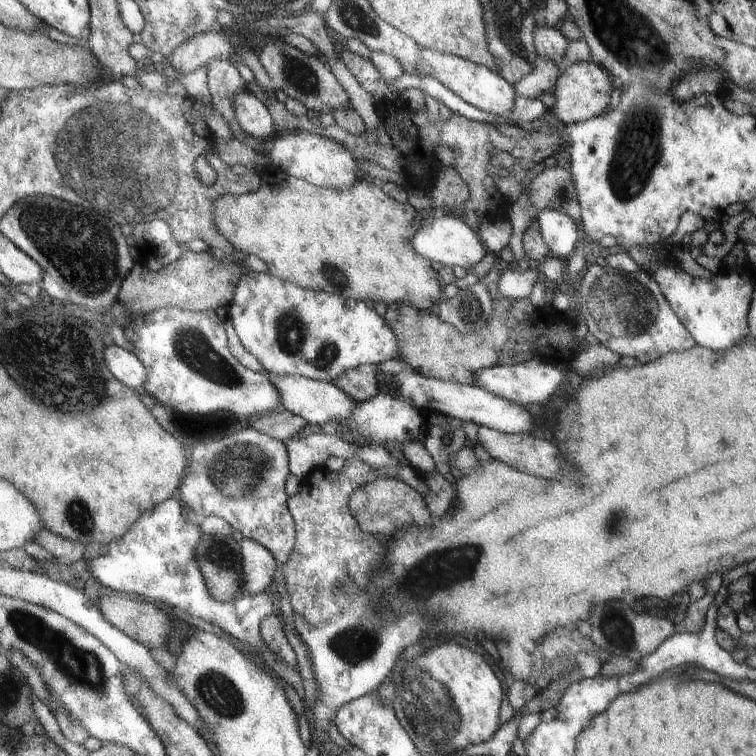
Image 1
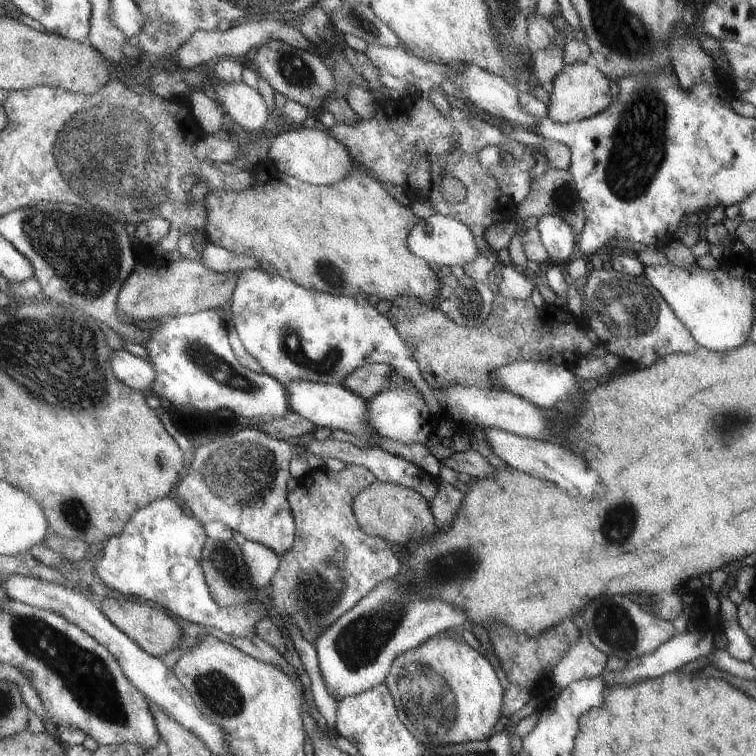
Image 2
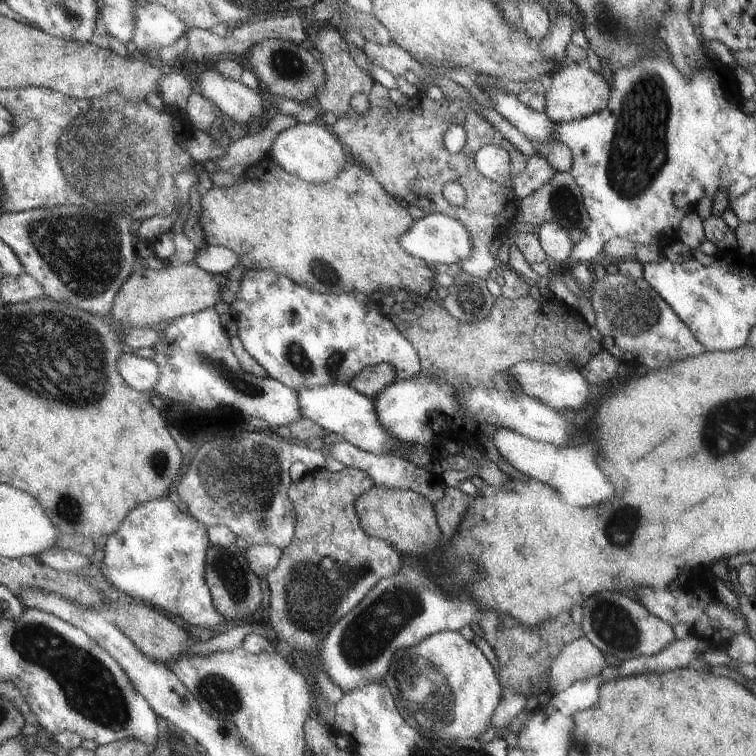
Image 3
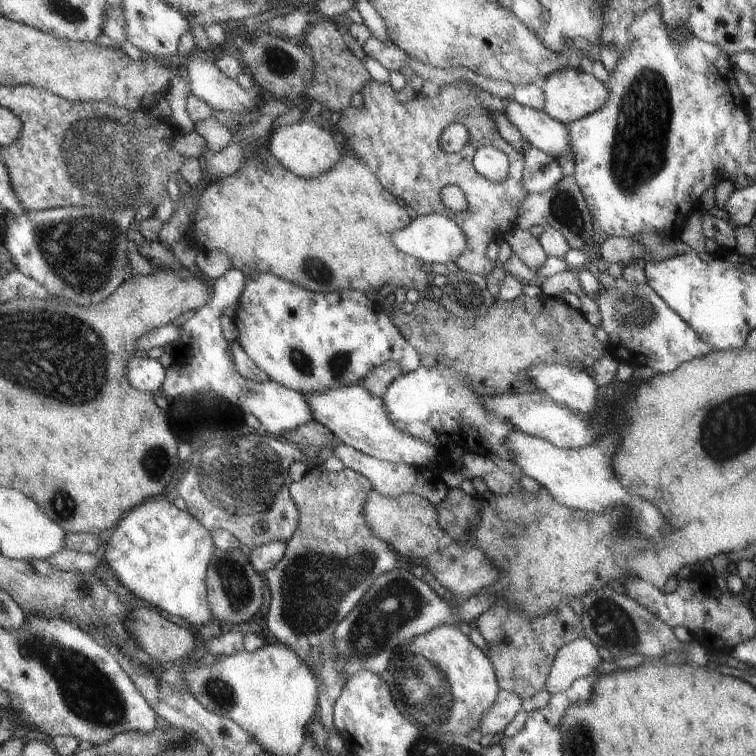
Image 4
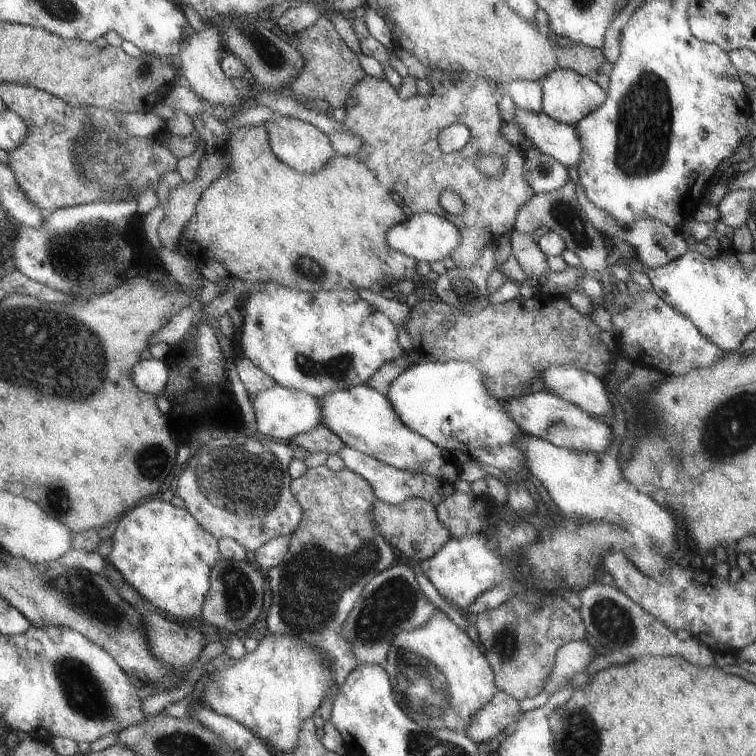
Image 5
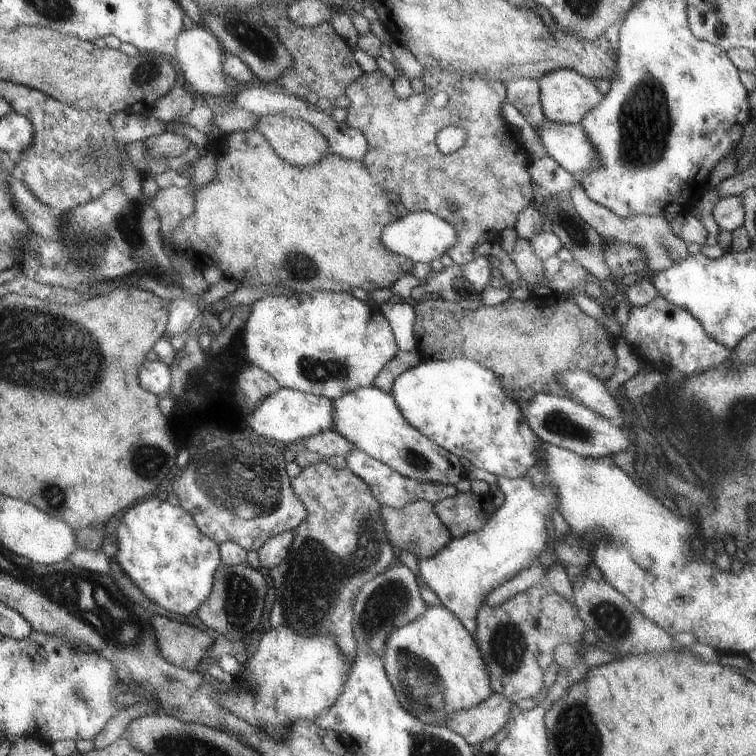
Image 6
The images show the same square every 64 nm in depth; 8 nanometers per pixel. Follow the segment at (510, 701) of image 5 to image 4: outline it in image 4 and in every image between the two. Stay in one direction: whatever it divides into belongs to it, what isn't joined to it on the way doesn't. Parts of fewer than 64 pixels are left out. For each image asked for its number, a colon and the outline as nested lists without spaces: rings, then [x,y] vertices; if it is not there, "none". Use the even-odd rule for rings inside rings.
4: [[[501,690],[499,698],[495,700],[495,706],[483,716],[481,726],[473,734],[469,734],[469,736],[475,742],[479,742],[487,734],[491,734],[491,736],[501,734],[515,720],[515,716],[521,712],[521,702],[523,702],[523,698],[519,694]]]

